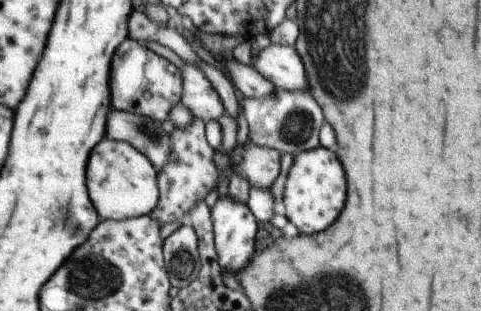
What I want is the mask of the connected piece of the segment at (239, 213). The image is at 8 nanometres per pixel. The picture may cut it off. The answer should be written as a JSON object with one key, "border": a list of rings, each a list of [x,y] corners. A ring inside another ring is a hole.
{"border":[[[229,194],[217,200],[210,209],[211,222],[213,224],[213,236],[219,265],[222,272],[232,274],[237,279],[237,272],[245,268],[245,264],[251,262],[255,253],[255,236],[257,234],[258,221],[251,214],[248,206],[243,202],[235,202]]]}

